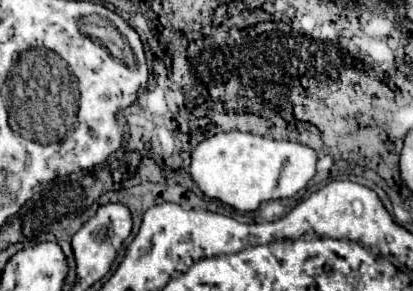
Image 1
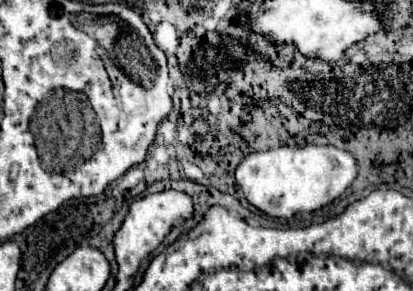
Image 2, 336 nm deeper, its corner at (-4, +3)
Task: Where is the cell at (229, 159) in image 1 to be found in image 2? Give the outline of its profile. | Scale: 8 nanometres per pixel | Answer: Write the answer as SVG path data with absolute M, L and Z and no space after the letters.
M283 145L277 149L247 155L237 167L235 177L241 191L245 193L245 199L251 205L271 217L289 219L297 213L313 213L343 195L357 177L357 159L333 145Z

